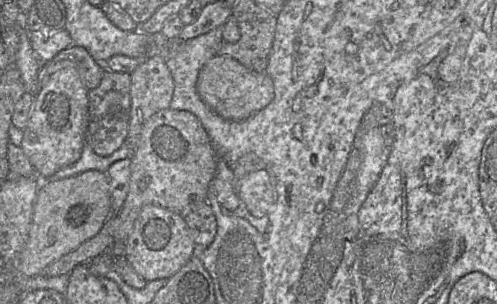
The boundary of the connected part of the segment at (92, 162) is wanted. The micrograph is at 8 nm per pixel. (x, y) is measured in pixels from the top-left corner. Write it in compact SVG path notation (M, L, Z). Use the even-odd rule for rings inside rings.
M126 139L126 142L124 143L124 145L120 149L118 149L115 153L113 153L111 156L108 156L108 157L102 157L102 156L95 154L89 146L85 145L83 148L82 155L76 163L74 163L71 166L60 169L53 176L51 176L48 180L41 180L41 182L59 181L59 180L62 180L65 178L77 176L77 175L82 174L82 173L87 172L87 171L99 171L99 172L107 173L109 168L114 163L116 163L120 160L124 160L126 158L132 159L131 147L129 146L127 139Z

